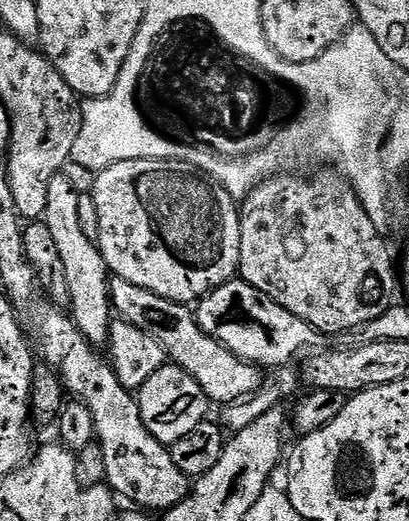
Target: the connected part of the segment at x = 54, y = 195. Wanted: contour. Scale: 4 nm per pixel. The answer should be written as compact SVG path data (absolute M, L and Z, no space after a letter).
M64 172L57 174L55 180L51 180L47 188L47 212L43 221L47 228L51 228L51 237L55 239L55 245L59 252L59 260L63 260L63 276L65 277L65 293L67 295L68 313L71 315L73 323L83 332L83 336L94 348L101 348L109 341L109 324L111 321L111 303L109 301L109 284L111 275L109 266L103 260L101 247L94 239L84 235L83 228L79 225L79 196L82 191L71 184L71 180Z

